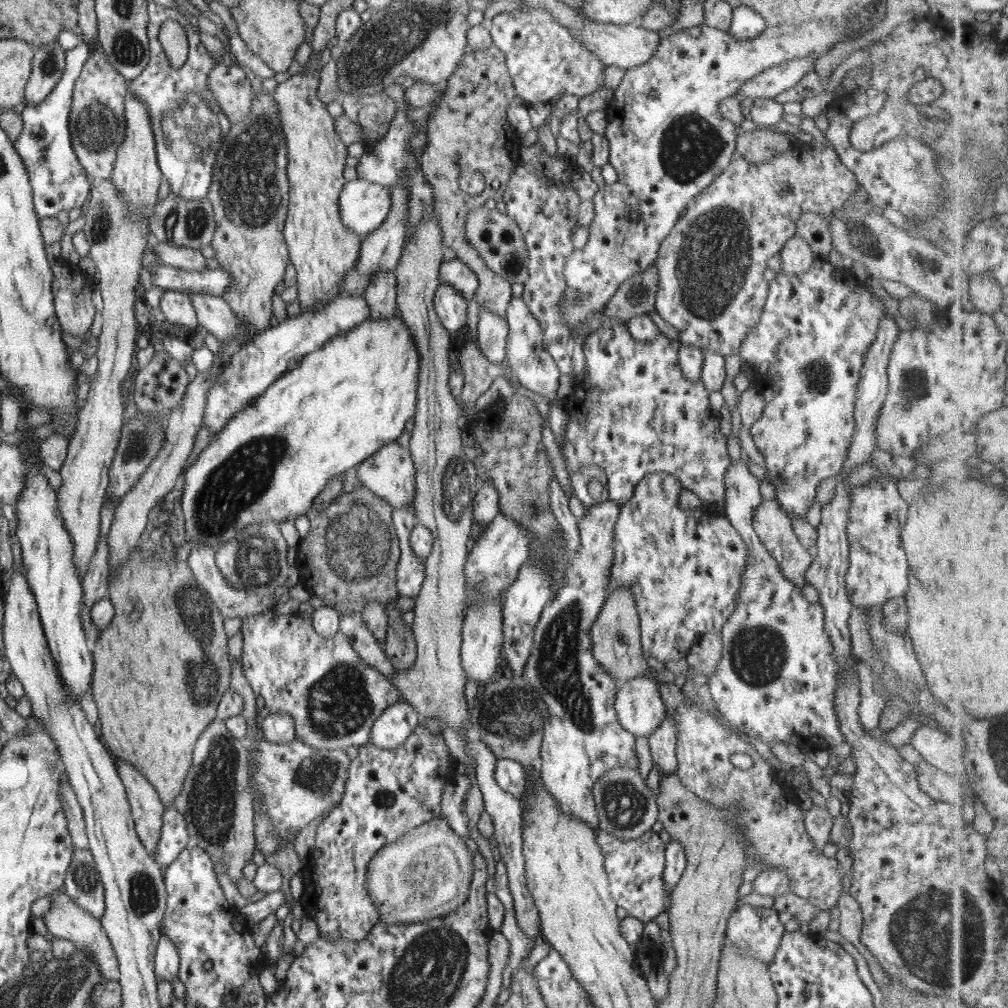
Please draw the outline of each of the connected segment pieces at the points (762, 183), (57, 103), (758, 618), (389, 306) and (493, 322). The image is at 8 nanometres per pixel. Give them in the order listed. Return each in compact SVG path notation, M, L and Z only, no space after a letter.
M815 141L812 144L797 142L786 152L774 155L771 159L758 164L749 163L742 156L734 155L730 164L717 176L717 179L688 203L680 220L676 222L670 234L661 242L660 250L655 260L659 276L655 312L667 323L673 324L674 330L678 333L678 342L682 346L696 347L702 351L714 351L720 356L739 355L740 345L746 339L746 334L751 329L754 329L754 326L760 320L763 306L769 293L769 281L764 278L764 271L767 268L766 260L778 254L785 242L795 235L797 220L802 213L812 211L826 216L834 212L838 207L844 206L844 204L852 204L850 196L858 185L860 184L854 173L845 164L841 163L841 159L834 148L832 146L826 147Z
M80 41L75 48L65 50L64 72L57 85L42 102L34 105L25 104L19 110L24 119L24 131L18 136L18 140L14 141L14 146L29 173L33 187L33 204L37 216L41 218L56 217L58 212L70 211L72 208L83 209L91 193L87 172L72 148L69 114L76 79L92 49L92 45Z
M743 459L731 462L726 475L725 516L738 531L748 547L747 565L737 594L738 608L724 623L721 630L722 654L716 670L708 679L714 704L732 726L762 742L789 741L802 750L829 749L845 740L840 730L839 716L835 711L835 692L839 687L839 664L836 662L834 645L824 627L821 603L810 603L801 589L786 579L777 560L762 544L753 529L753 516L763 501L758 480L749 472Z
M379 270L363 293L369 304L369 319L382 320L394 316L396 311L397 278L393 270Z
M479 304L477 345L490 364L506 359L508 323L504 317Z

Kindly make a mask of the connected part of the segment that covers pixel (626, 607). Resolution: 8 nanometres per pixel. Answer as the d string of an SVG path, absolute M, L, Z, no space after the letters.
M626 587L614 589L605 599L604 606L597 619L594 621L591 630L592 648L594 658L597 663L608 671L614 678L618 687L615 688L618 692L620 684L625 683L631 678L641 677L644 675L644 670L650 668L646 662L646 656L643 654L641 643L641 620L638 617L638 610L636 610L636 599L634 593L629 591Z

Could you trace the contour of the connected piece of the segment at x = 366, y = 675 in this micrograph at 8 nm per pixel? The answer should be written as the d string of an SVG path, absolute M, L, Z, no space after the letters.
M273 610L257 614L257 616L248 616L242 618L242 624L239 631L243 638L243 653L240 656L243 673L250 683L250 688L265 700L265 705L270 709L270 713L288 713L294 717L296 737L303 740L311 747L324 750L345 750L348 746L362 746L369 741L372 725L374 721L394 703L401 700L400 691L397 686L390 682L381 672L378 672L373 666L365 663L357 652L352 648L352 643L338 632L336 635L329 637L320 636L312 624L311 618L304 618L299 611L288 614L287 616L277 615Z

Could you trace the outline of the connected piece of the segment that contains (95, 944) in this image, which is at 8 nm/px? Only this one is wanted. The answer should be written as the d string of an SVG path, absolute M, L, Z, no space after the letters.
M62 889L54 891L49 897L54 900L54 906L42 915L49 932L55 937L68 939L70 942L76 944L76 946L82 947L90 955L90 958L94 958L94 963L100 968L101 976L104 976L106 980L119 982L121 975L119 963L113 952L111 942L101 925L101 919L98 919L90 912L86 912L80 904L77 904L76 900L70 898L69 894L66 894Z

